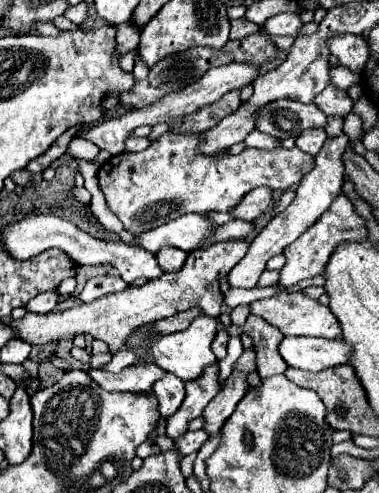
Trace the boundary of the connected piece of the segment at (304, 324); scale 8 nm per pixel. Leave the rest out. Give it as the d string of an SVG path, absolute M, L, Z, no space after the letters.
M290 293L290 295L276 295L268 299L260 299L250 303L250 313L260 315L270 325L278 327L282 335L306 335L306 337L322 337L322 339L338 339L340 337L340 325L332 311L318 301L310 299L304 293Z

